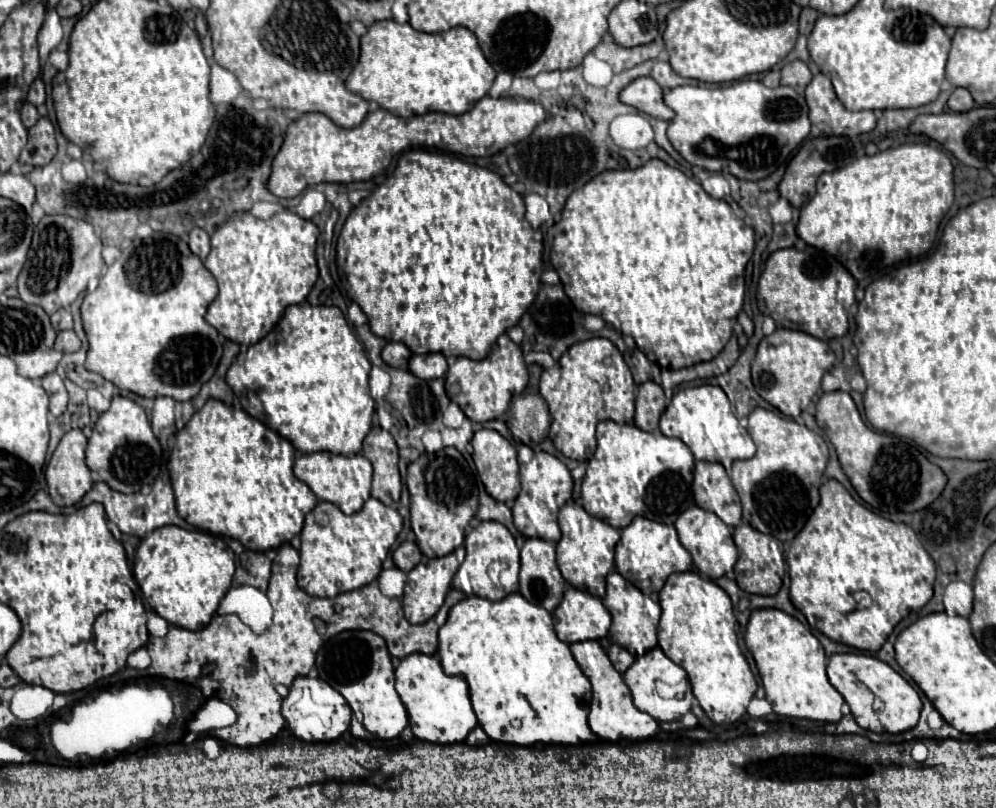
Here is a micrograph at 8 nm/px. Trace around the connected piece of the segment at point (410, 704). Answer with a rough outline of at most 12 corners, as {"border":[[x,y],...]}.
{"border":[[432,655],[396,669],[412,733],[462,743],[478,725],[464,677]]}

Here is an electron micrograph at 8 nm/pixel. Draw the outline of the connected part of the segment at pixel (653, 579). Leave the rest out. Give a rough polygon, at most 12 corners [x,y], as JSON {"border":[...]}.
{"border":[[634,519],[616,569],[644,595],[692,569],[672,525]]}

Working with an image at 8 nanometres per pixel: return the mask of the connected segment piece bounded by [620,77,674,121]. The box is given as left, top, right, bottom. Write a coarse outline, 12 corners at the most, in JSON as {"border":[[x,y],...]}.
{"border":[[638,77],[620,91],[620,101],[662,121],[674,111],[650,77]]}

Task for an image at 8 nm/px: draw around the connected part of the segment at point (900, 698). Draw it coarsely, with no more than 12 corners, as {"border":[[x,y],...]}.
{"border":[[836,653],[828,679],[862,729],[904,733],[922,701],[888,663]]}

